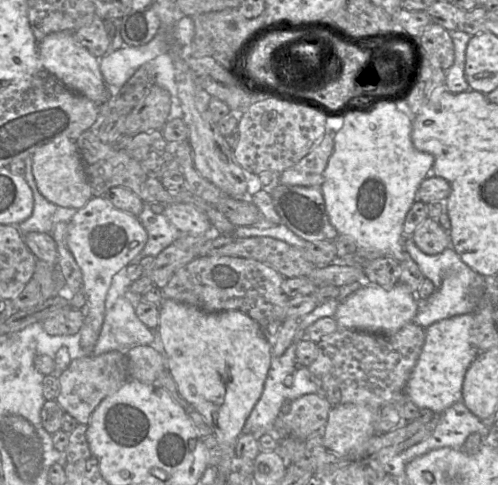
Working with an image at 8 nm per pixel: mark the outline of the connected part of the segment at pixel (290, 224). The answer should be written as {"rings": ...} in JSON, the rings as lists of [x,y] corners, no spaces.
{"rings":[[[279,183],[271,189],[270,194],[275,210],[281,218],[281,223],[298,237],[313,242],[337,238],[338,232],[329,220],[320,186],[306,187]]]}

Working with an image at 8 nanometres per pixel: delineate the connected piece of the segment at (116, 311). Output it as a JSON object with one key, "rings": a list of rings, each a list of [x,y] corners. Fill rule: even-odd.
{"rings":[[[121,296],[117,299],[113,307],[106,310],[101,332],[92,353],[99,355],[109,351],[119,351],[127,353],[130,349],[140,345],[152,347],[153,334],[136,315],[134,304],[126,297]]]}

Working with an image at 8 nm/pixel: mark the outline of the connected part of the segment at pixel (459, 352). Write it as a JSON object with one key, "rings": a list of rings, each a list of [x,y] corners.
{"rings":[[[463,314],[434,322],[425,328],[425,341],[405,386],[405,392],[419,409],[429,409],[436,416],[441,415],[447,408],[462,400],[462,385],[464,375],[474,360],[477,351],[470,342],[470,330],[473,314]]]}

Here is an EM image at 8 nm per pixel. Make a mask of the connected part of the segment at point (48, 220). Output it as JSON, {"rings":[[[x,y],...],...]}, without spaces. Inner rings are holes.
{"rings":[[[33,155],[27,156],[25,162],[25,179],[32,190],[34,205],[33,211],[29,218],[18,224],[18,228],[23,236],[29,232],[42,232],[50,233],[52,235],[53,227],[55,225],[52,220],[57,205],[48,201],[38,190],[36,185],[32,167],[33,167]]]}

